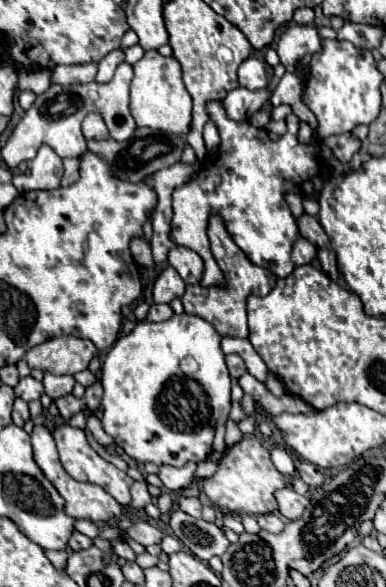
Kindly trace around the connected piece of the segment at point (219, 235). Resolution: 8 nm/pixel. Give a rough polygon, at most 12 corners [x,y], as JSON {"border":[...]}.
{"border":[[220,217],[208,237],[224,287],[188,285],[188,315],[222,337],[248,337],[246,299],[276,275],[248,261]]}

